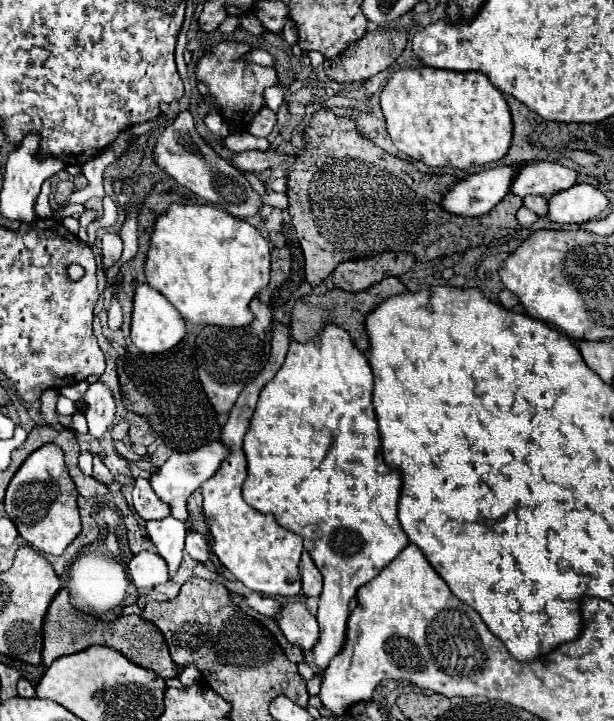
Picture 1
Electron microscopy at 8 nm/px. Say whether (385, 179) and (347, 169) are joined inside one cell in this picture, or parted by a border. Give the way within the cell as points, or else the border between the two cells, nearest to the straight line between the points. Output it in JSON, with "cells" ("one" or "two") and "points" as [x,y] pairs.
{"cells":"one","points":[[382,181]]}

